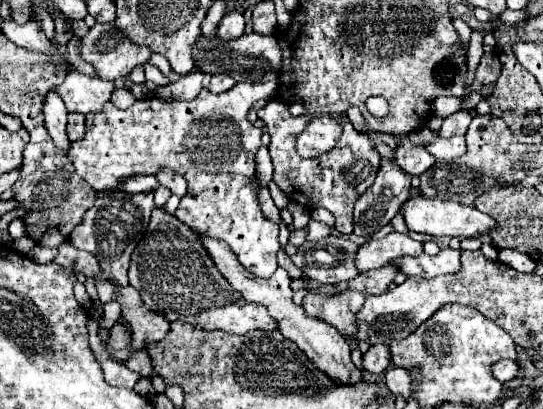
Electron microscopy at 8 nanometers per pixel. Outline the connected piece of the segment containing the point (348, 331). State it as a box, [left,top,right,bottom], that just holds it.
[302,288,366,340]

